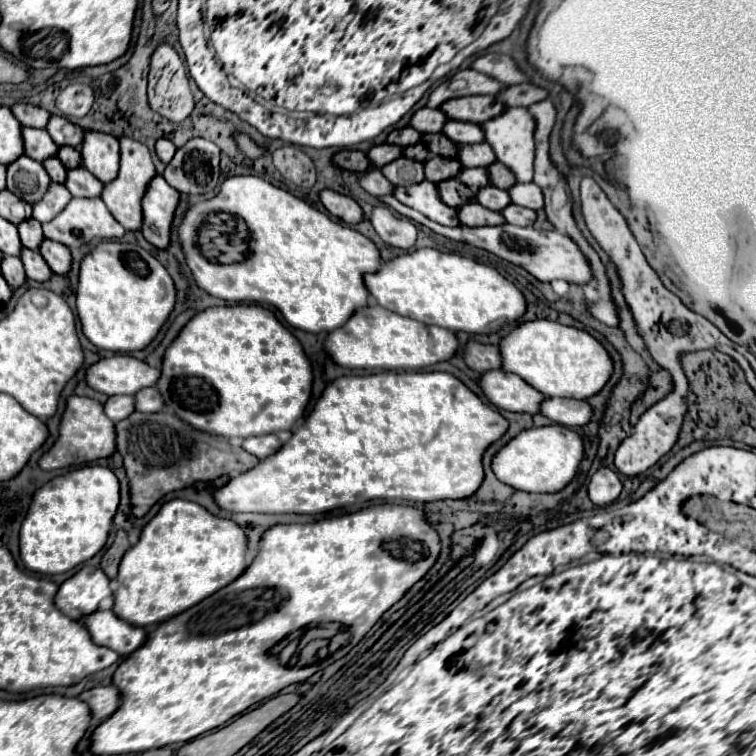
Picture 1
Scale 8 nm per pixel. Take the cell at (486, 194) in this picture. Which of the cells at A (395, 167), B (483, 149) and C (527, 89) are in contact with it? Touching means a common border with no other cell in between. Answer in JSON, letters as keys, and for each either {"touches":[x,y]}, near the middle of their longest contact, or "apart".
{"A":"apart","B":"apart","C":"apart"}

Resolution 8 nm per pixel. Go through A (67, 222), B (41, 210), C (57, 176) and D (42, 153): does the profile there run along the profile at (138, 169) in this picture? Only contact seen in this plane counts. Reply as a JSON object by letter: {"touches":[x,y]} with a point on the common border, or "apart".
{"A":{"touches":[113,215]},"B":"apart","C":"apart","D":"apart"}

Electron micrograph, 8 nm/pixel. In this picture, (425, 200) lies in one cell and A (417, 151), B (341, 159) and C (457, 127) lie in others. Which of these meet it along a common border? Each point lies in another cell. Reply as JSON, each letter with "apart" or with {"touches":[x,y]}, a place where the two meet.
{"A":"apart","B":"apart","C":"apart"}

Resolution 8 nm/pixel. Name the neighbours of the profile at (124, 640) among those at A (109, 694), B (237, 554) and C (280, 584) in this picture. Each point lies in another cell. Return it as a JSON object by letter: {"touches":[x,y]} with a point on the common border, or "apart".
{"A":"apart","B":{"touches":[125,620]},"C":{"touches":[138,648]}}

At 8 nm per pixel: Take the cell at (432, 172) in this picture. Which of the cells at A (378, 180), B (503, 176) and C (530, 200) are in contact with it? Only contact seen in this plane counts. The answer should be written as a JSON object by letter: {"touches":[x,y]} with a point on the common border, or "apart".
{"A":"apart","B":"apart","C":"apart"}

